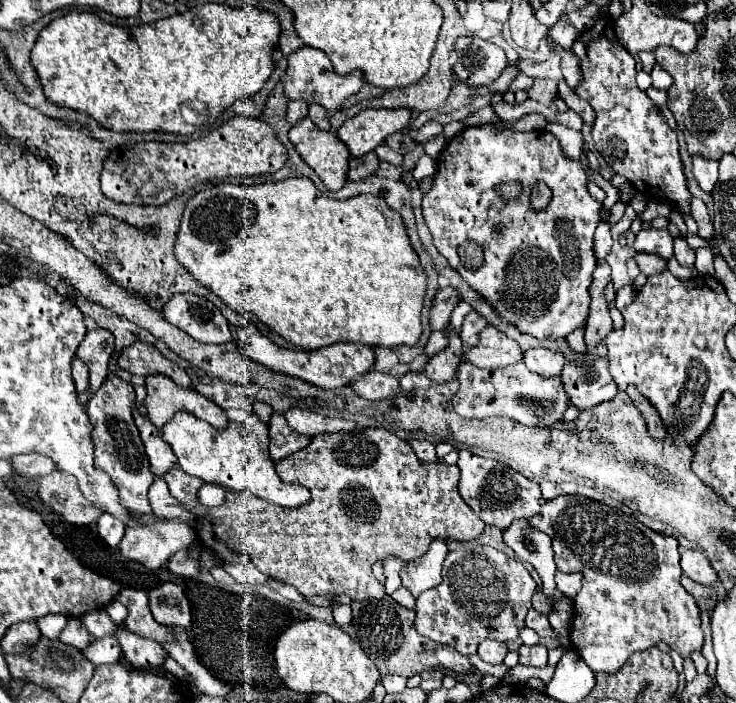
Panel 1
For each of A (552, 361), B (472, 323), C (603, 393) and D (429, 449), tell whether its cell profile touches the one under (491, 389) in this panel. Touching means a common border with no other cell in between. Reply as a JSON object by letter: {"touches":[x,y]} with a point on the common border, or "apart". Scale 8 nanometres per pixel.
{"A":{"touches":[536,373]},"B":"apart","C":{"touches":[564,389]},"D":"apart"}

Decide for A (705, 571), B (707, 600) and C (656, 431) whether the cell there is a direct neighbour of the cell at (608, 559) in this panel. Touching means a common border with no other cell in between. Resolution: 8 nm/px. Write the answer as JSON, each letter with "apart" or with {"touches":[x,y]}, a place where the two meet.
{"A":{"touches":[680,563]},"B":{"touches":[689,593]},"C":"apart"}

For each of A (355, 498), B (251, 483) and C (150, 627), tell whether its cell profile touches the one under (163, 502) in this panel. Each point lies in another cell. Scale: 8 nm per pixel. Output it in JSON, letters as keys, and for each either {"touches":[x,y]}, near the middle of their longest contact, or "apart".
{"A":{"touches":[180,503]},"B":"apart","C":"apart"}

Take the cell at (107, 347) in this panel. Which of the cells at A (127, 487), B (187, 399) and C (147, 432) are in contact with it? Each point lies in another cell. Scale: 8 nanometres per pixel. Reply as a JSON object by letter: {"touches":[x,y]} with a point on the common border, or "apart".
{"A":{"touches":[101,384]},"B":"apart","C":"apart"}

